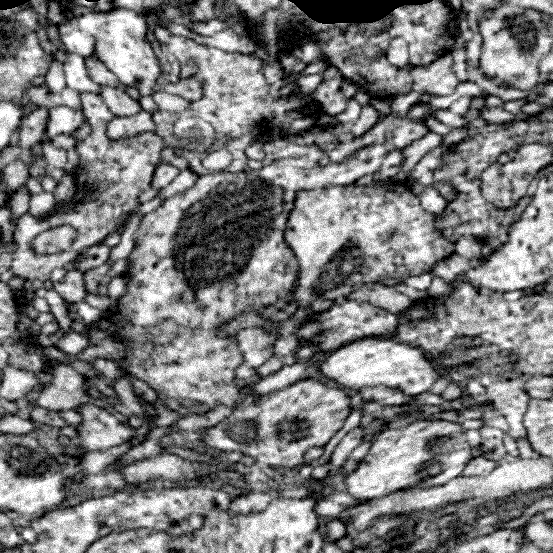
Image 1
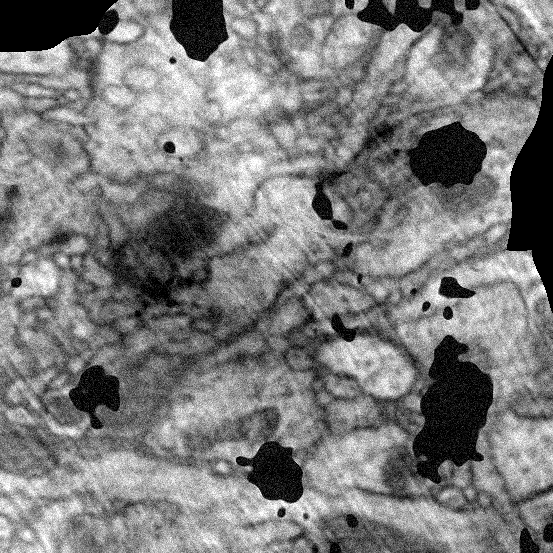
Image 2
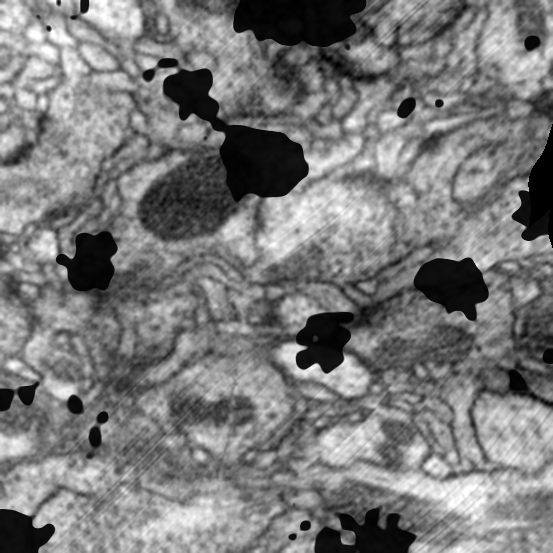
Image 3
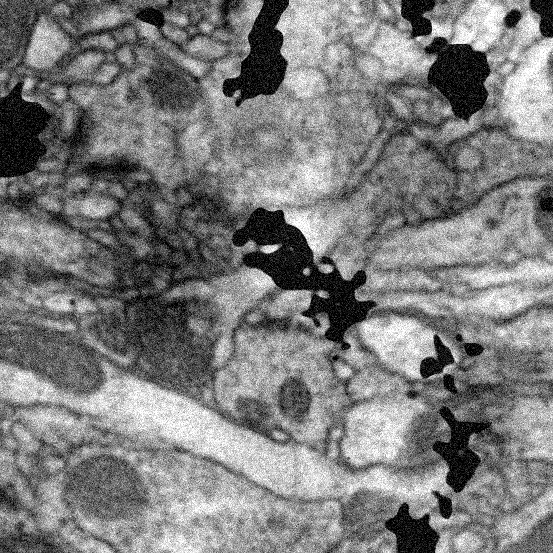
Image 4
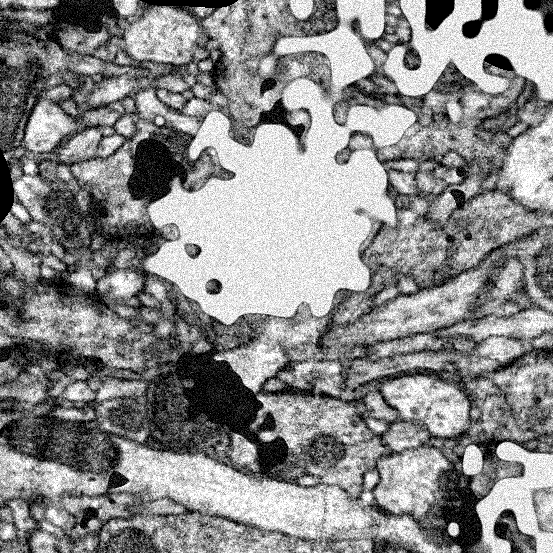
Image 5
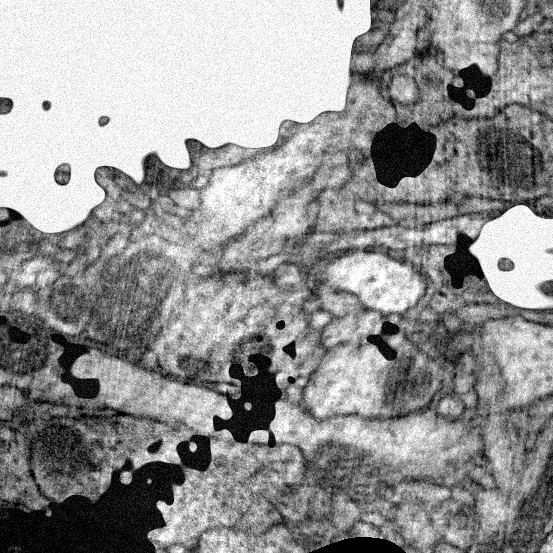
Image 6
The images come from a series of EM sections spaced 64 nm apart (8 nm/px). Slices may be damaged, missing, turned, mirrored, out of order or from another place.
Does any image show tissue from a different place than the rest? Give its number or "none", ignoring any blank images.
none

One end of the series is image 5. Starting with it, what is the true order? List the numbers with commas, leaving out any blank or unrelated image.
5, 4, 6, 2, 3, 1

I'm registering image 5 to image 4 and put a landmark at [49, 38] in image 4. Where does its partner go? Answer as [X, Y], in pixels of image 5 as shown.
[47, 120]

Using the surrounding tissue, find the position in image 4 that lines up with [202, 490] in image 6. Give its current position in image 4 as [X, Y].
[251, 546]

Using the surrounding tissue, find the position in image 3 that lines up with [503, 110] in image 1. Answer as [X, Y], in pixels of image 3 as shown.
[495, 94]

